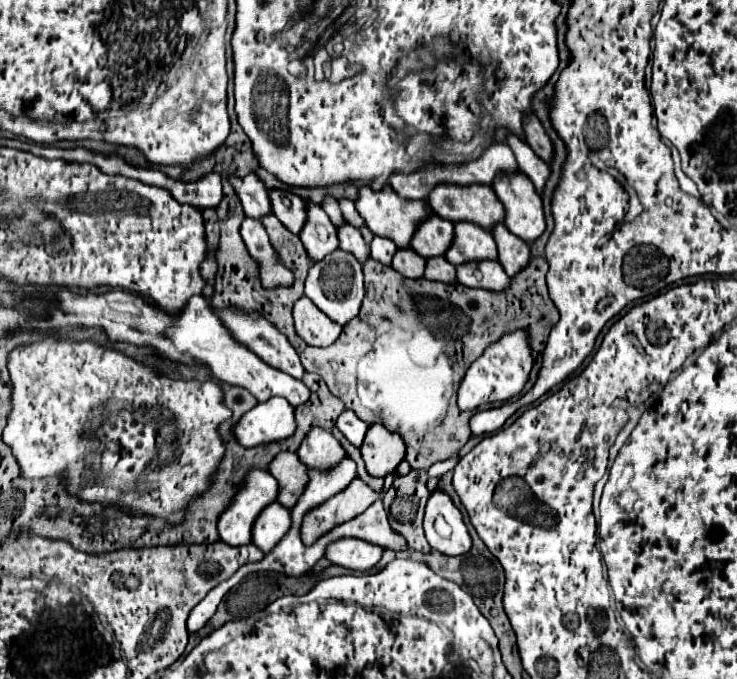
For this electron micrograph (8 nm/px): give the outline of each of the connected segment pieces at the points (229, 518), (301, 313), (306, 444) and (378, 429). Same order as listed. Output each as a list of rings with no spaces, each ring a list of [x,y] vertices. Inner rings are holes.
[[[250,471],[234,503],[220,515],[218,533],[228,545],[248,545],[252,541],[252,523],[268,503],[276,501],[278,483],[268,471]]]
[[[302,297],[294,305],[294,325],[296,333],[312,347],[328,347],[338,337],[342,327],[332,323],[308,297]]]
[[[316,427],[302,441],[302,445],[298,449],[298,457],[310,469],[328,471],[328,469],[336,467],[336,463],[340,463],[340,459],[346,457],[346,451],[342,449],[342,445],[336,441],[336,437],[330,431]]]
[[[370,425],[364,445],[362,457],[366,461],[366,471],[372,477],[386,477],[396,475],[398,465],[406,457],[406,445],[398,433],[390,433],[382,425]]]

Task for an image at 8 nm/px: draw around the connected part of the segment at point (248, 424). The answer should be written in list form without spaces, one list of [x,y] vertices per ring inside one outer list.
[[[272,397],[266,403],[258,403],[234,427],[236,439],[244,447],[284,441],[292,437],[294,431],[294,407],[284,397]]]

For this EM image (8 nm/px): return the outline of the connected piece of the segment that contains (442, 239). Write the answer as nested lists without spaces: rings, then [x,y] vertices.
[[[432,215],[418,225],[412,239],[412,249],[424,259],[432,259],[444,257],[448,243],[452,243],[452,223],[440,219],[438,215]]]

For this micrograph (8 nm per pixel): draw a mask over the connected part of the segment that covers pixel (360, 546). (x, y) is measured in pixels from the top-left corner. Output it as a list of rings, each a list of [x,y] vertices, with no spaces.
[[[340,539],[328,547],[326,559],[352,571],[368,571],[382,559],[382,553],[384,549],[372,543],[360,539]]]

